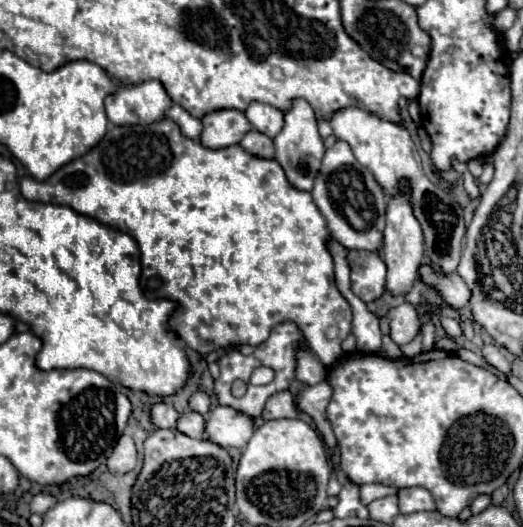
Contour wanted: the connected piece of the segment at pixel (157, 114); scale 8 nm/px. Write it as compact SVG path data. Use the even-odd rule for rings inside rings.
M146 81L138 87L118 85L118 91L106 99L106 115L114 125L148 125L164 119L172 99L160 81Z

